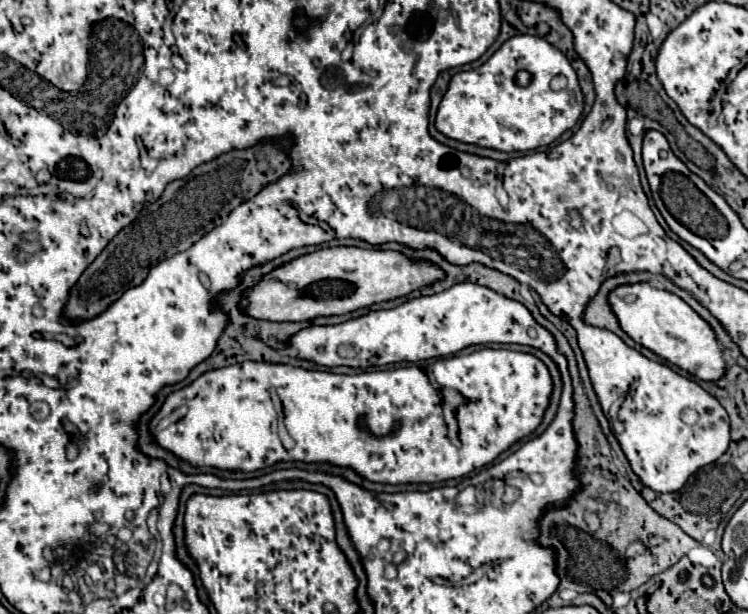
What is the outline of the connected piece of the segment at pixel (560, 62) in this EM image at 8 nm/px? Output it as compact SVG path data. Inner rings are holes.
M520 34L508 38L486 64L482 64L482 74L478 70L462 70L450 78L434 126L444 136L464 144L500 152L528 152L552 144L560 134L570 130L578 122L582 108L584 98L568 58L546 40ZM518 68L536 68L530 86L522 88L516 84L514 76ZM556 74L566 74L568 78L568 86L560 92L550 90L550 80Z

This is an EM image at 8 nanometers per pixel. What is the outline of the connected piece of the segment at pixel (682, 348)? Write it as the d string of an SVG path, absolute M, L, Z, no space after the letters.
M648 282L622 284L608 294L608 304L614 310L620 328L640 346L700 380L718 380L724 374L726 362L722 360L722 348L718 346L712 328L676 294L652 288Z

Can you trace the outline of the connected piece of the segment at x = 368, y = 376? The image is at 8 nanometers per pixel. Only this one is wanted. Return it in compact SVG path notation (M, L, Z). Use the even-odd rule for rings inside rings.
M484 348L472 354L441 358L424 368L412 364L396 370L352 375L302 370L281 363L246 361L204 372L192 384L170 393L152 418L150 426L157 425L175 409L186 405L186 416L176 420L176 424L170 424L172 428L168 426L154 432L152 440L190 466L256 472L274 466L276 462L330 462L352 468L358 476L370 482L434 484L462 478L484 464L494 462L506 448L534 432L542 422L550 392L552 378L538 358L504 348ZM428 378L436 378L444 388L456 388L466 398L466 404L456 410L462 448L454 448L446 438L440 394L432 392Z

